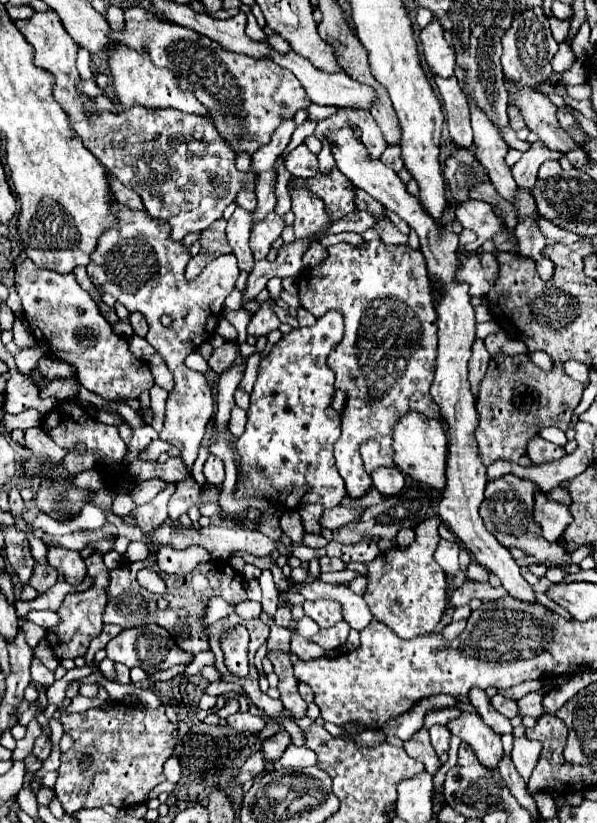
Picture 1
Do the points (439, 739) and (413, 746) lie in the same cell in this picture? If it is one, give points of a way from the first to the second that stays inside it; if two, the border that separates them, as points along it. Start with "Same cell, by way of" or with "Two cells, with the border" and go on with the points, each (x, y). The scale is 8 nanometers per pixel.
Two cells, with the border (429, 730), (429, 739), (431, 742), (431, 747), (434, 747), (435, 755), (438, 755), (439, 763), (441, 763), (441, 765)

